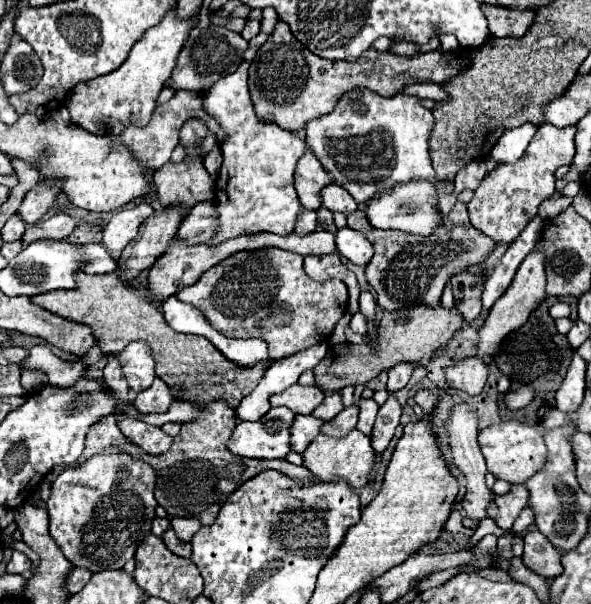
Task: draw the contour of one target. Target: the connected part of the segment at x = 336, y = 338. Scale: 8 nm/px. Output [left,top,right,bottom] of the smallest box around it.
[331,312,351,344]

